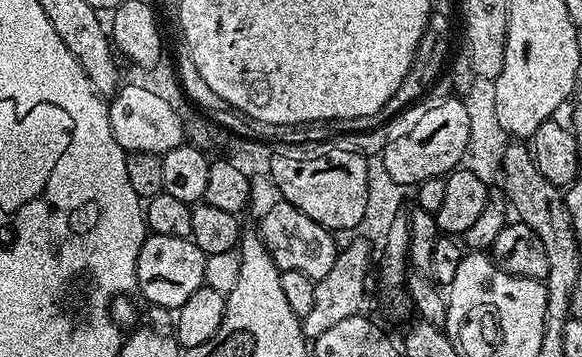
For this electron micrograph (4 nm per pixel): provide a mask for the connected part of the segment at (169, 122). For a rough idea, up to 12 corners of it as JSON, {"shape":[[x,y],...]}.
{"shape":[[125,82],[108,103],[126,153],[185,146],[184,119],[164,95]]}

